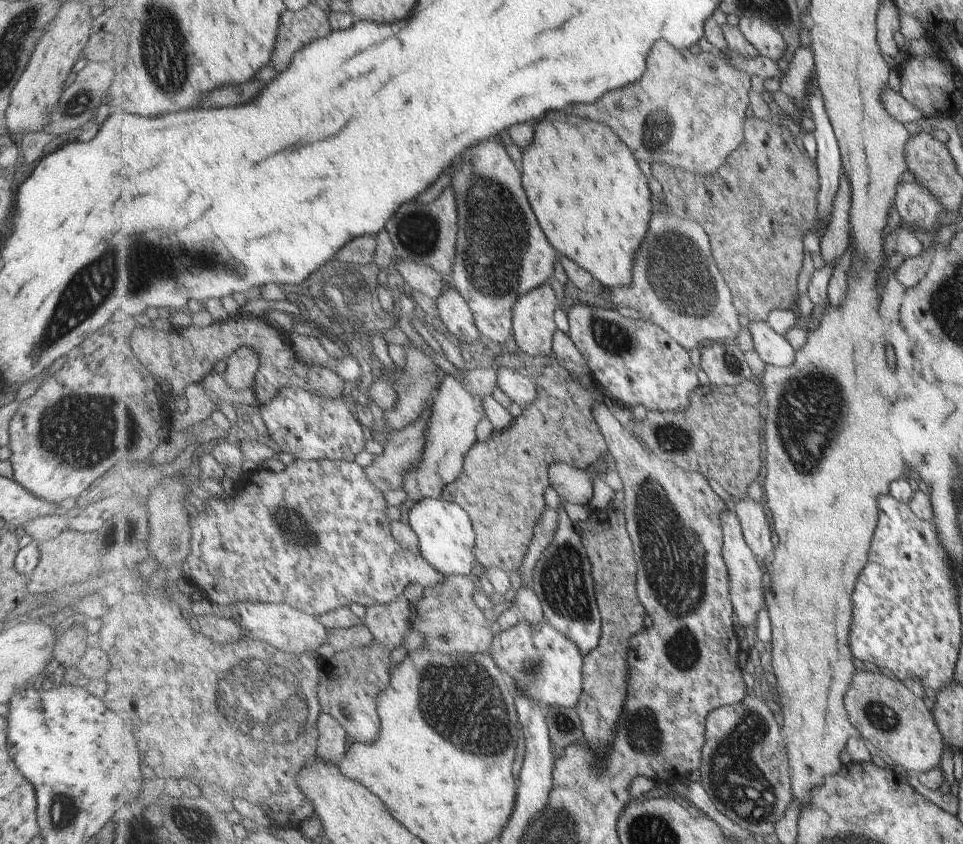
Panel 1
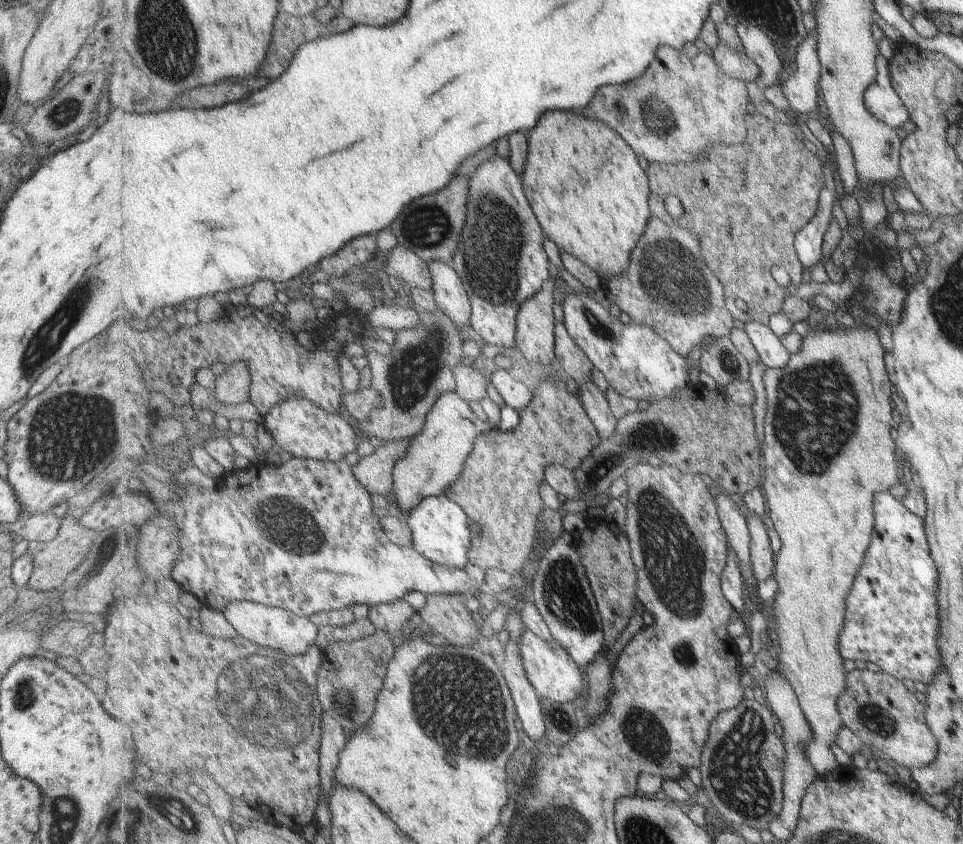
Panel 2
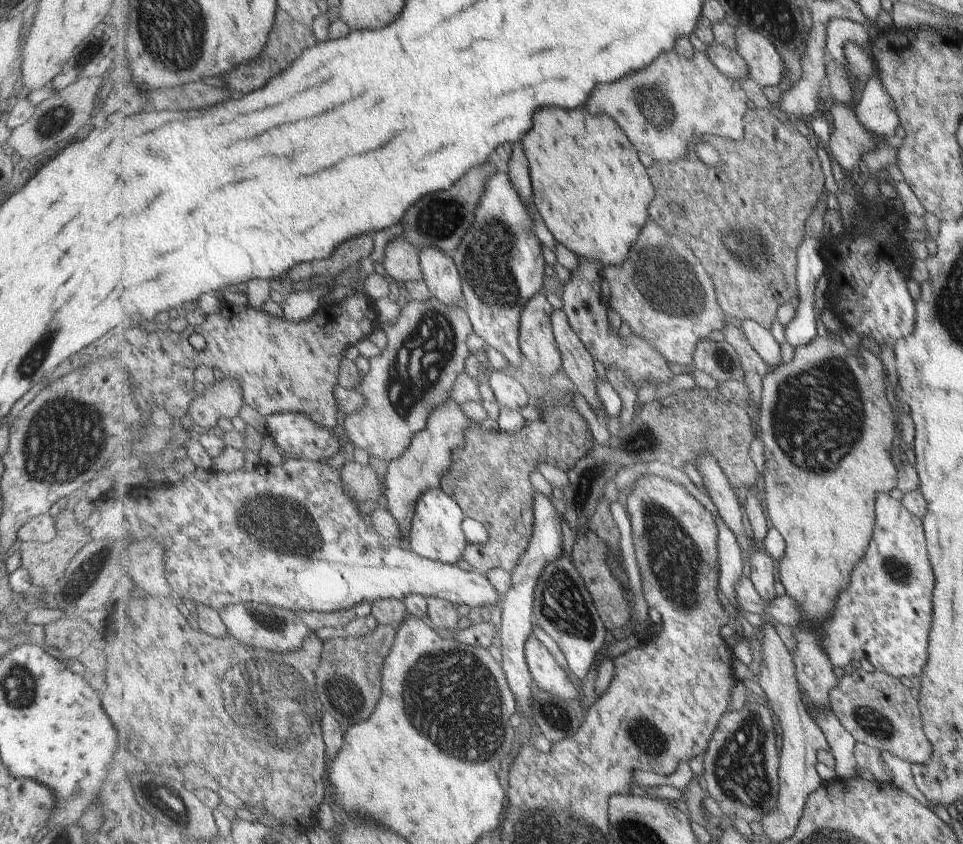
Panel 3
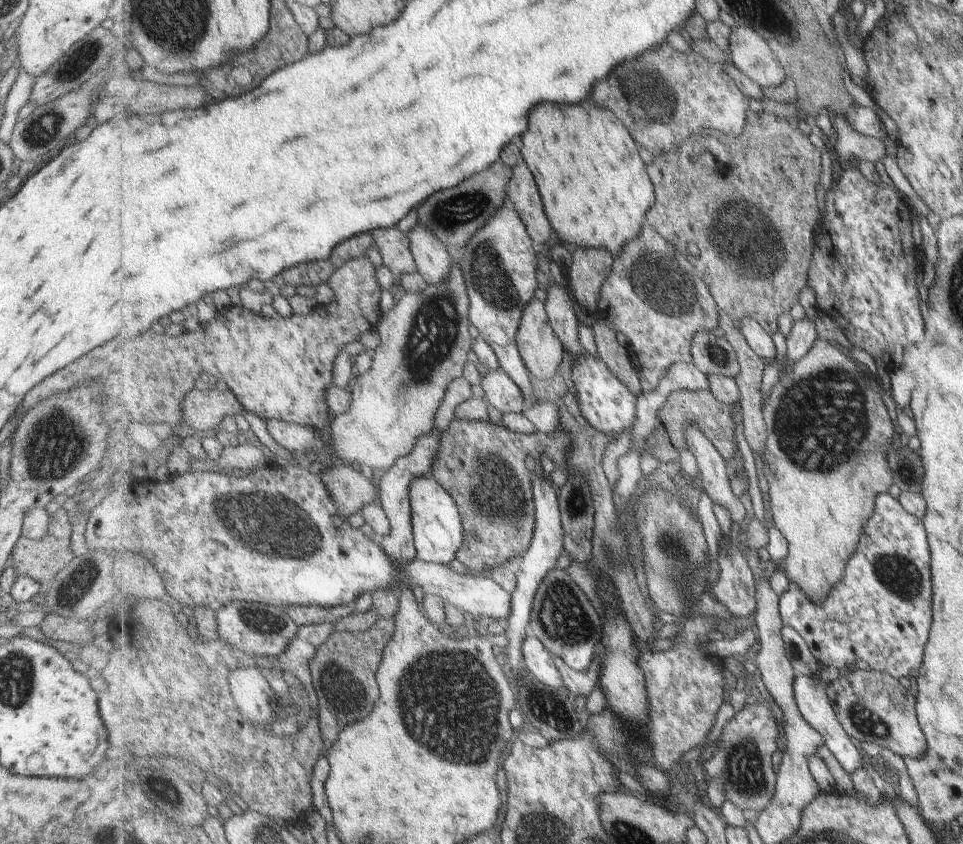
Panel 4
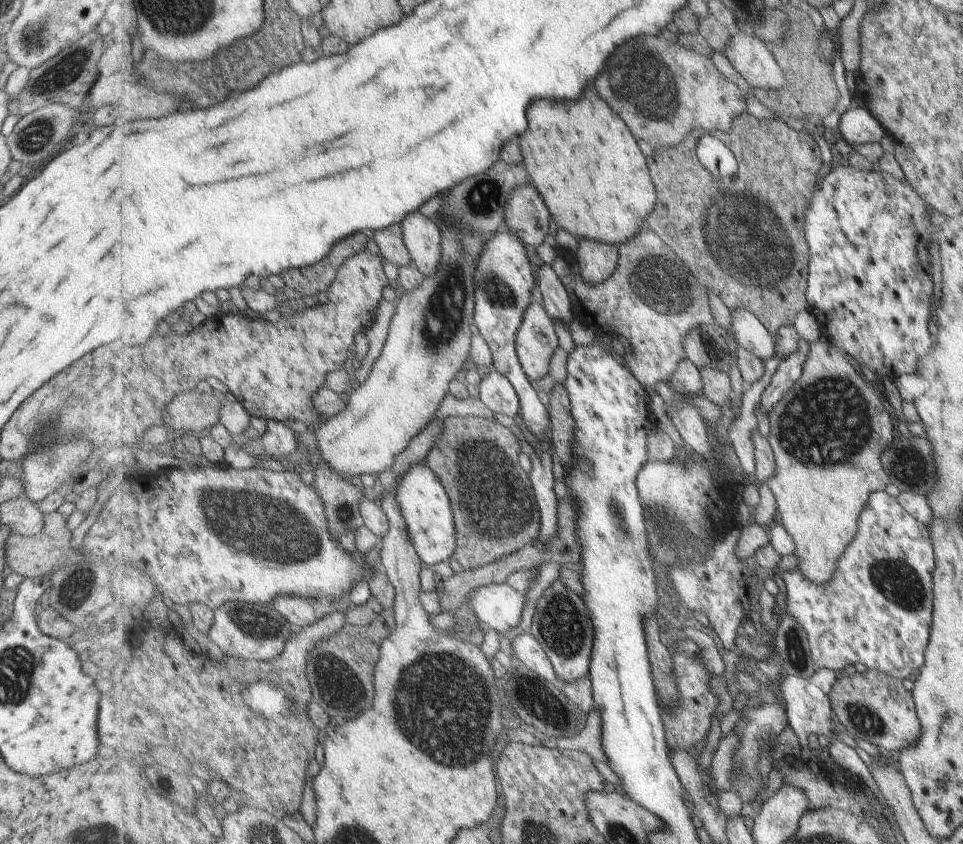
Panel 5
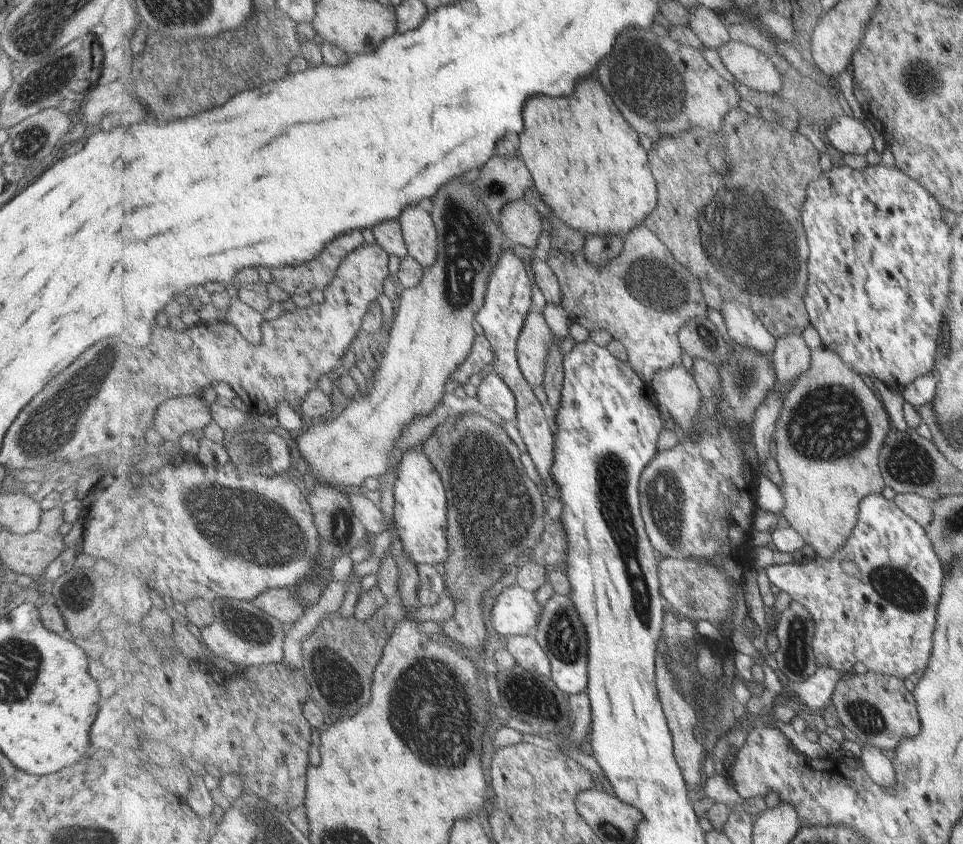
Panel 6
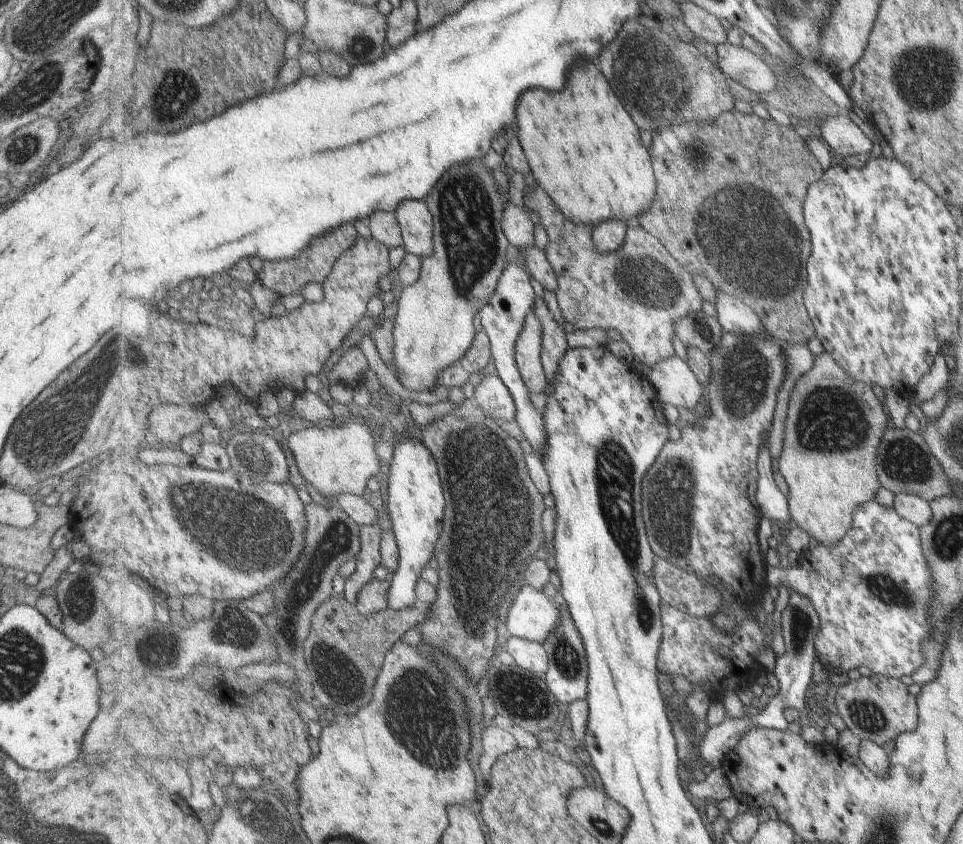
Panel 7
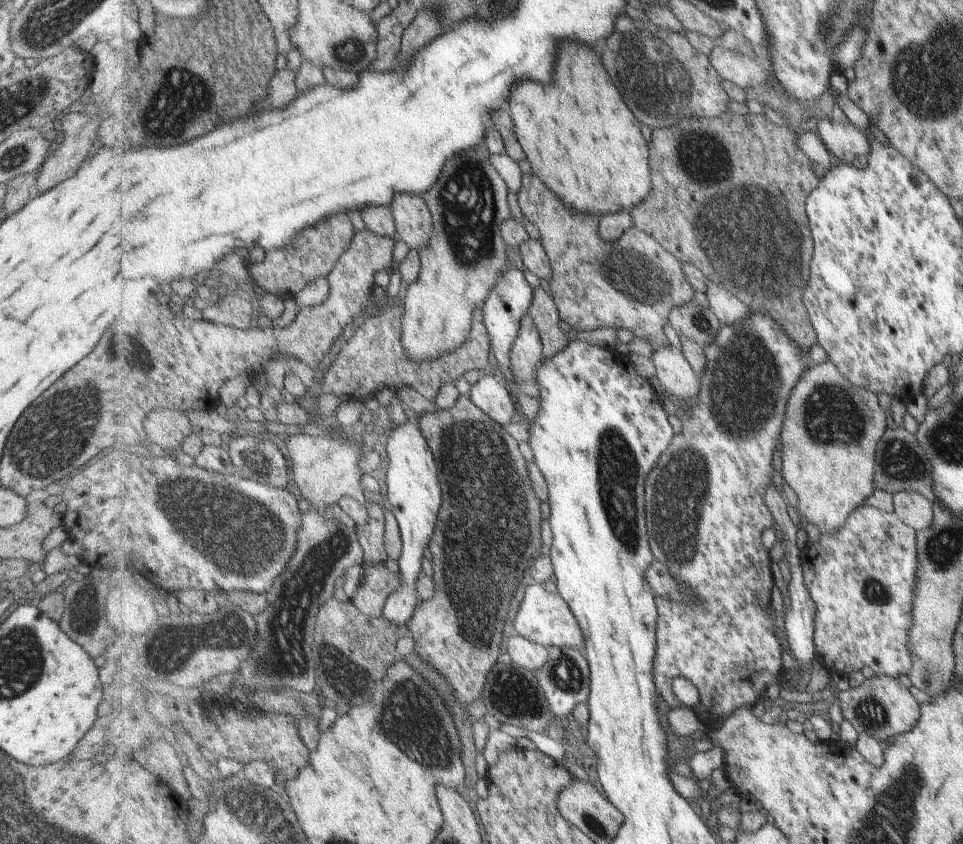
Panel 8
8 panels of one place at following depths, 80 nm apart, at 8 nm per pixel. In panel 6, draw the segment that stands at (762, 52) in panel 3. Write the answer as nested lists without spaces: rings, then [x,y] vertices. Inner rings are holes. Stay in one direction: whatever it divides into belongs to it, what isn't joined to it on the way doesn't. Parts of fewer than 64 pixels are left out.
[[[729,41],[719,49],[724,66],[735,76],[737,83],[772,97],[781,90],[781,74],[766,54],[753,45]]]

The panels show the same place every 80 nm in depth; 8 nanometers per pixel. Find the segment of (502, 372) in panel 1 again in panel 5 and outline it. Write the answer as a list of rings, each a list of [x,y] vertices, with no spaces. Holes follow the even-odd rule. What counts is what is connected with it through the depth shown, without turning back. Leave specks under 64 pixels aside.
[[[488,369],[480,373],[480,378],[479,397],[494,413],[506,414],[513,419],[520,416],[520,395],[504,374],[495,369]]]

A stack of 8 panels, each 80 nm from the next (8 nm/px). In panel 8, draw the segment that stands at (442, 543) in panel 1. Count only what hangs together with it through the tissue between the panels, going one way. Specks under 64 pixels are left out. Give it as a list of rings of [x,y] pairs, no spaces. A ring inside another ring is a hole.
[[[405,422],[393,427],[387,435],[386,451],[389,458],[386,468],[387,497],[391,510],[400,524],[404,549],[399,558],[402,585],[388,598],[383,618],[392,625],[407,628],[420,602],[416,582],[423,570],[425,550],[429,548],[433,533],[436,532],[445,496],[432,446],[420,425]]]

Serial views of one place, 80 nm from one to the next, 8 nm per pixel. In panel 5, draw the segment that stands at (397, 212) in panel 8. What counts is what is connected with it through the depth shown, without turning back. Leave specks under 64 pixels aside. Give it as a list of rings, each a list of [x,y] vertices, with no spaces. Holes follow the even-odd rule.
[[[421,212],[407,214],[402,222],[404,228],[404,243],[411,253],[413,264],[419,267],[426,277],[433,276],[442,259],[442,232],[435,220],[425,216]]]

